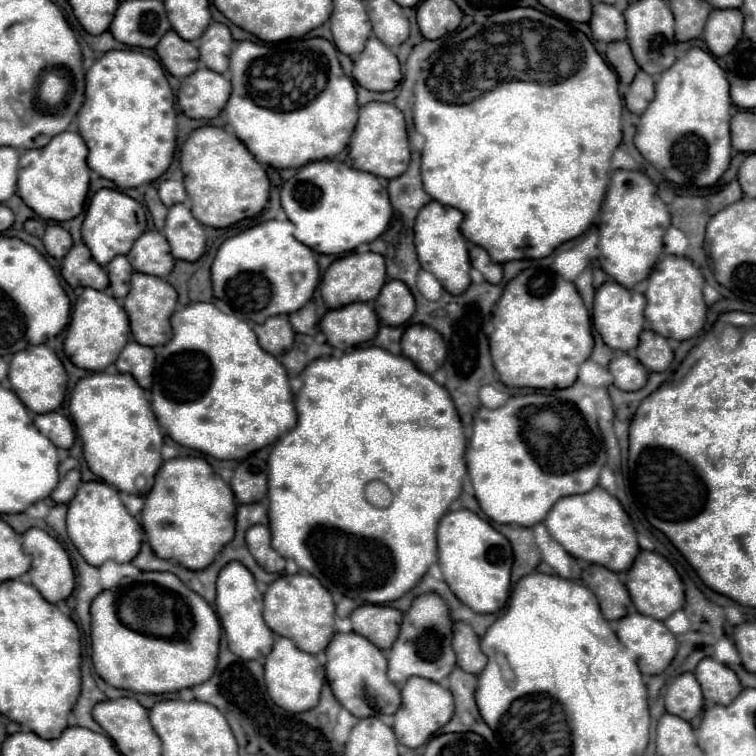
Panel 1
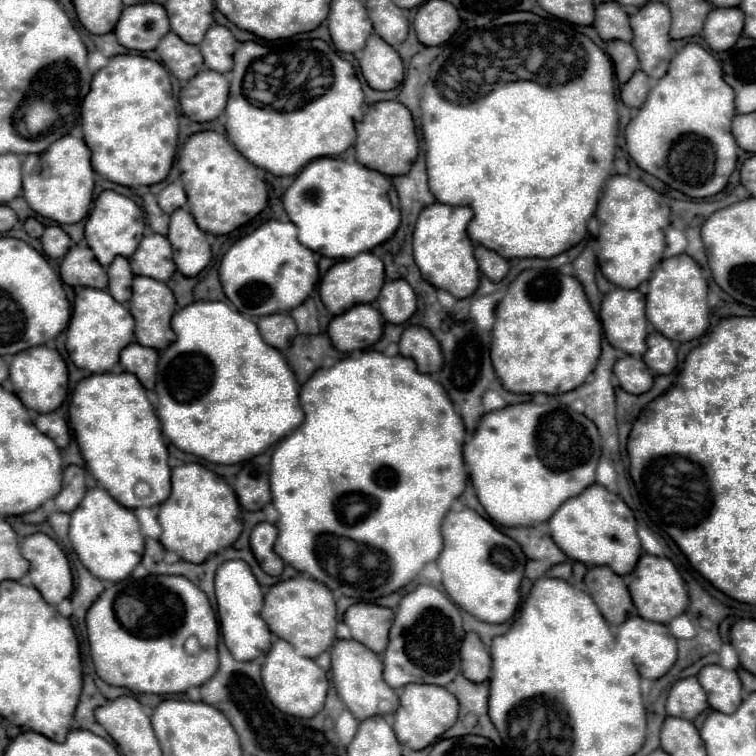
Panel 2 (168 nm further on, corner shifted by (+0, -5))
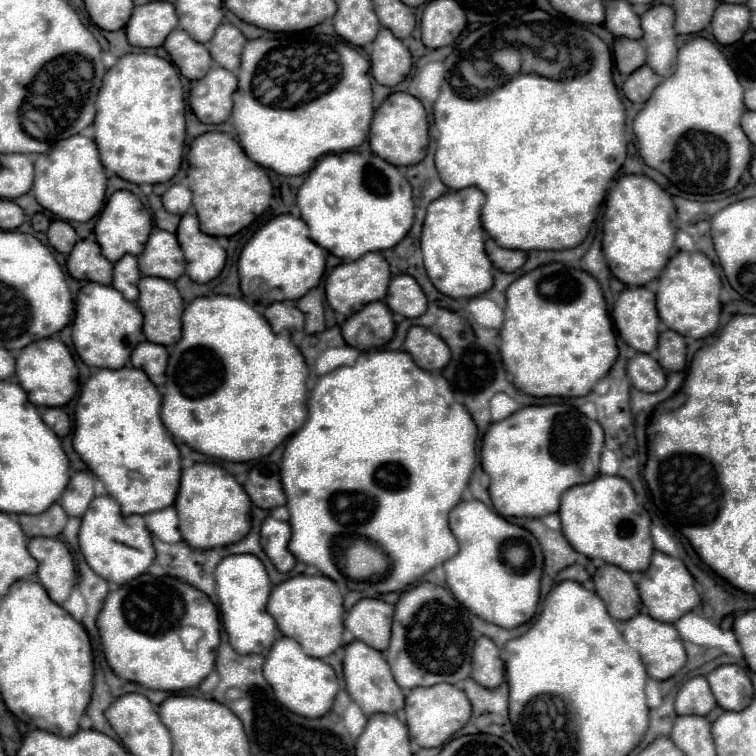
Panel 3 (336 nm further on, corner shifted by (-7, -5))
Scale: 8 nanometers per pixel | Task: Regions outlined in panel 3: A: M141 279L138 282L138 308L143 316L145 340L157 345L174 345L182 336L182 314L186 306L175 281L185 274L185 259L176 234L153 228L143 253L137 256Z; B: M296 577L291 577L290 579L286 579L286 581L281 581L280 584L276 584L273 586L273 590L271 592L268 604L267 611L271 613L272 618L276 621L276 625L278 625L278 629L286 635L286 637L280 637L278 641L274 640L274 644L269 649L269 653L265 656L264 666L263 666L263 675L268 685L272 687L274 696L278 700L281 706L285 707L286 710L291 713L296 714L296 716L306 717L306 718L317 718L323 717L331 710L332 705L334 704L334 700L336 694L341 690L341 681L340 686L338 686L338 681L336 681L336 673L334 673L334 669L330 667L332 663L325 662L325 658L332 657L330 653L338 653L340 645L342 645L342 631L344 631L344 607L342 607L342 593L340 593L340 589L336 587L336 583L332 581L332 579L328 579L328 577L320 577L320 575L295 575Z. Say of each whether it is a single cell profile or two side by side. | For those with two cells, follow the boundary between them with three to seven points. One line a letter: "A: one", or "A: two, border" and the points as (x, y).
A: two, border (142, 275), (151, 274), (174, 282)
B: two, border (286, 637), (290, 636), (309, 656), (321, 657), (323, 659)

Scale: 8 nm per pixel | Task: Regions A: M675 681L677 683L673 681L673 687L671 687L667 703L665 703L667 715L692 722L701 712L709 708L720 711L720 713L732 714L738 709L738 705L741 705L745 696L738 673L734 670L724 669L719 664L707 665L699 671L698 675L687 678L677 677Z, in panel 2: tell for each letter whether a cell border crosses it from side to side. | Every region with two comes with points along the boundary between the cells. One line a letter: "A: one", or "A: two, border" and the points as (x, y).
A: two, border (696, 676), (705, 693), (709, 707)

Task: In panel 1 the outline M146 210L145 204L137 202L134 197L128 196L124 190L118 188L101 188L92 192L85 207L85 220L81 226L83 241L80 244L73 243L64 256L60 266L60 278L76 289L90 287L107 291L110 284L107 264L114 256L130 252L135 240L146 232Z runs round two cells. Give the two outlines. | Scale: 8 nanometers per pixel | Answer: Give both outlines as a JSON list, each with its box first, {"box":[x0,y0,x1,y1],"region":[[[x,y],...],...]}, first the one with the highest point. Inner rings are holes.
[{"box":[81,188,146,267],"region":[[[101,188],[92,192],[85,207],[85,217],[81,226],[82,243],[89,247],[92,258],[99,265],[107,267],[114,256],[126,255],[135,240],[146,232],[145,204],[128,196],[124,190]]]},{"box":[59,243,110,291],"region":[[[73,243],[61,263],[59,276],[69,286],[76,289],[90,287],[107,291],[110,284],[107,269],[92,258],[89,247],[84,243]]]}]

